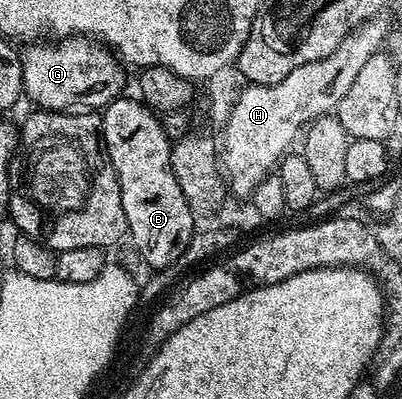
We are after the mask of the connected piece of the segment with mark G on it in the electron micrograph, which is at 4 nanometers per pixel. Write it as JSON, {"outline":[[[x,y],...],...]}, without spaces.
{"outline":[[[79,35],[63,37],[57,43],[30,43],[21,50],[20,56],[25,96],[30,96],[39,110],[51,113],[101,111],[109,102],[123,96],[127,70],[100,41]]]}

